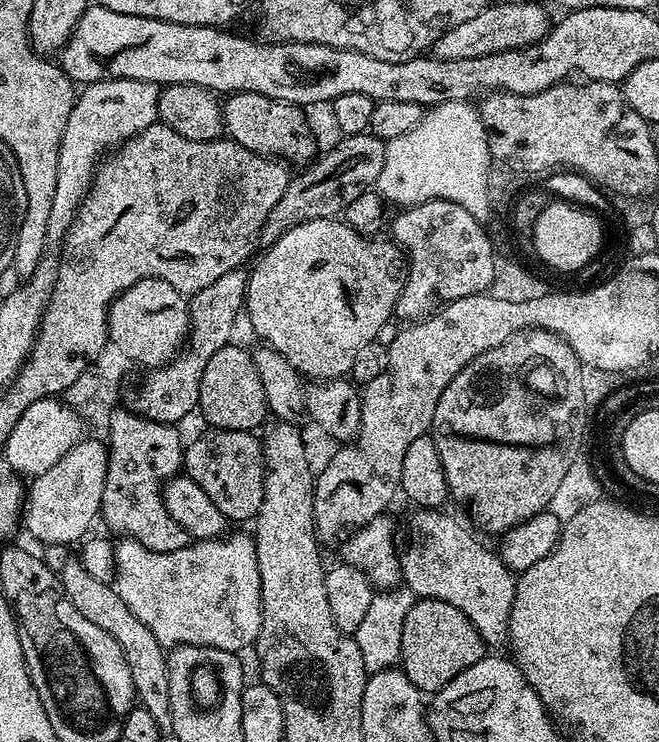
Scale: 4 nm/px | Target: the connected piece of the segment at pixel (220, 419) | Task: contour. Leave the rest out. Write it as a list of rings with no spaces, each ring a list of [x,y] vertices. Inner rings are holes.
[[[229,346],[218,350],[206,362],[202,370],[202,382],[200,383],[200,402],[198,405],[199,415],[204,415],[209,420],[211,427],[216,430],[226,432],[252,432],[263,422],[269,419],[270,413],[266,394],[262,390],[262,378],[258,374],[256,364],[253,362],[251,355],[247,351]]]

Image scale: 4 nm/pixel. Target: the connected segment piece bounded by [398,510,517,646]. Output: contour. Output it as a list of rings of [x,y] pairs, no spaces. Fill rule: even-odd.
[[[416,510],[413,513],[408,520],[408,541],[398,552],[403,587],[416,598],[450,602],[450,606],[462,610],[462,614],[474,622],[485,645],[507,645],[517,577],[493,549],[491,552],[479,540],[481,537],[471,527],[463,528],[444,510]]]

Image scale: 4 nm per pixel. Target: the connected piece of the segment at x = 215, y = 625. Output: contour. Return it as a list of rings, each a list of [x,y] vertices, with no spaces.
[[[251,535],[231,536],[215,540],[190,542],[182,550],[155,552],[146,550],[137,540],[121,539],[115,545],[116,593],[134,610],[138,622],[142,622],[158,638],[165,649],[182,644],[203,644],[206,647],[240,654],[243,648],[251,649],[262,626],[262,602],[260,601],[260,575],[256,542]]]

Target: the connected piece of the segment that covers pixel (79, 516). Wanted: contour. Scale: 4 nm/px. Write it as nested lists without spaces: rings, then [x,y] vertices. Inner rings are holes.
[[[81,440],[54,466],[50,466],[50,470],[35,477],[27,485],[22,528],[34,539],[41,540],[41,545],[72,546],[83,541],[93,531],[92,523],[100,516],[100,495],[108,469],[108,449],[105,441],[100,440]]]

